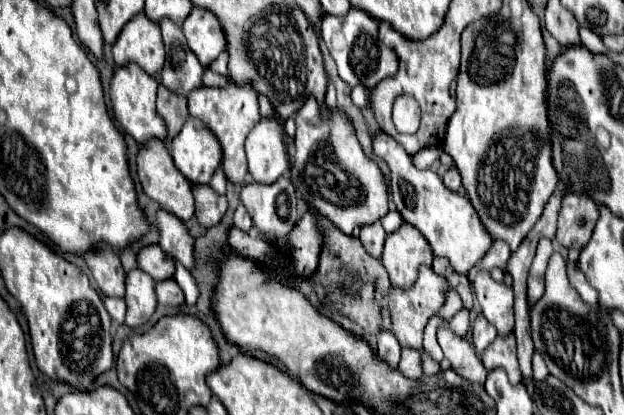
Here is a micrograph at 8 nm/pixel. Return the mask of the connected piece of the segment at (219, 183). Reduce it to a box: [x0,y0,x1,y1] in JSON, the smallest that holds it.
[210,168,228,196]

